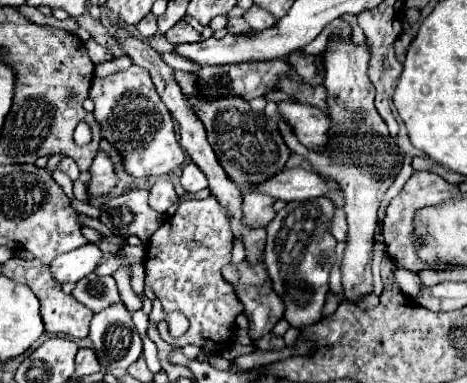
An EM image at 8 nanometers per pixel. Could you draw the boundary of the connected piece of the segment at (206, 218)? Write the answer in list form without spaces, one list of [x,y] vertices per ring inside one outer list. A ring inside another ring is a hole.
[[[214,196],[206,200],[182,200],[176,214],[150,236],[144,258],[144,286],[152,288],[166,314],[180,312],[190,322],[188,330],[178,338],[170,336],[168,322],[158,326],[162,340],[170,346],[182,348],[186,344],[196,344],[208,352],[216,352],[230,344],[234,318],[242,312],[242,304],[234,296],[228,280],[222,276],[222,268],[230,264],[232,240],[234,236],[228,212],[216,202]]]

